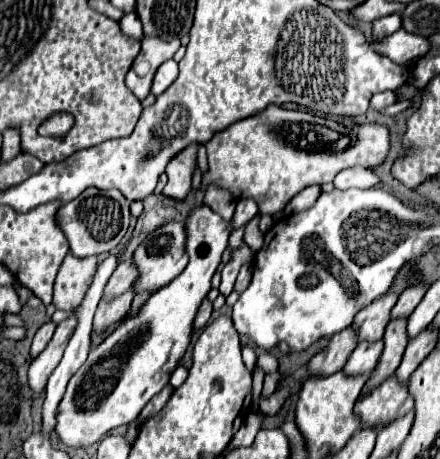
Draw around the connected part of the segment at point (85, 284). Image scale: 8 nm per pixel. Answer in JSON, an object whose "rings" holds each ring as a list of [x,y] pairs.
{"rings":[[[67,254],[55,280],[53,306],[65,312],[77,308],[77,304],[81,304],[81,296],[85,296],[85,288],[89,288],[89,280],[93,280],[95,270],[97,256],[77,258],[73,254]]]}

